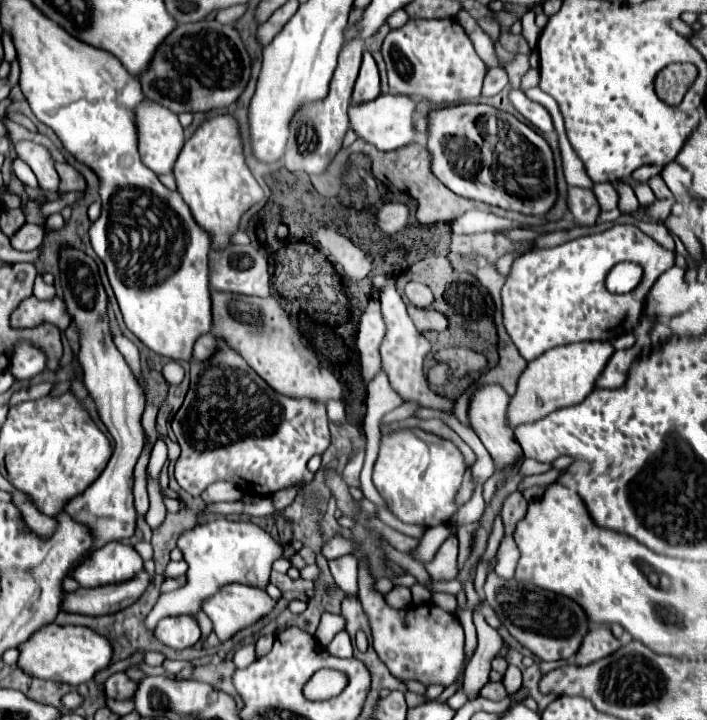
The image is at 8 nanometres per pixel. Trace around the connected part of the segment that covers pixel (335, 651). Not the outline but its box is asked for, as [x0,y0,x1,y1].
[326,630,353,659]

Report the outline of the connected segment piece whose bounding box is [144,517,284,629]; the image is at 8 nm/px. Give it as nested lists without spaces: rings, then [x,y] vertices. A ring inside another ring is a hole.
[[[218,517],[206,525],[196,525],[180,533],[177,547],[182,551],[184,561],[188,563],[188,583],[182,589],[160,595],[154,609],[144,619],[146,629],[152,629],[156,621],[170,615],[192,615],[200,611],[200,603],[226,583],[242,583],[265,589],[269,584],[272,563],[280,559],[284,551],[258,525],[244,521],[228,521],[224,517]]]

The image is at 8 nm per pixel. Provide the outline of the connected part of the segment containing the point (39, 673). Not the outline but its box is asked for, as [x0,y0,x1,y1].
[18,623,112,685]

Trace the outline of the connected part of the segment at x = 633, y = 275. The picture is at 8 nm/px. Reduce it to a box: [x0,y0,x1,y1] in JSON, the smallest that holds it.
[606,263,642,293]

